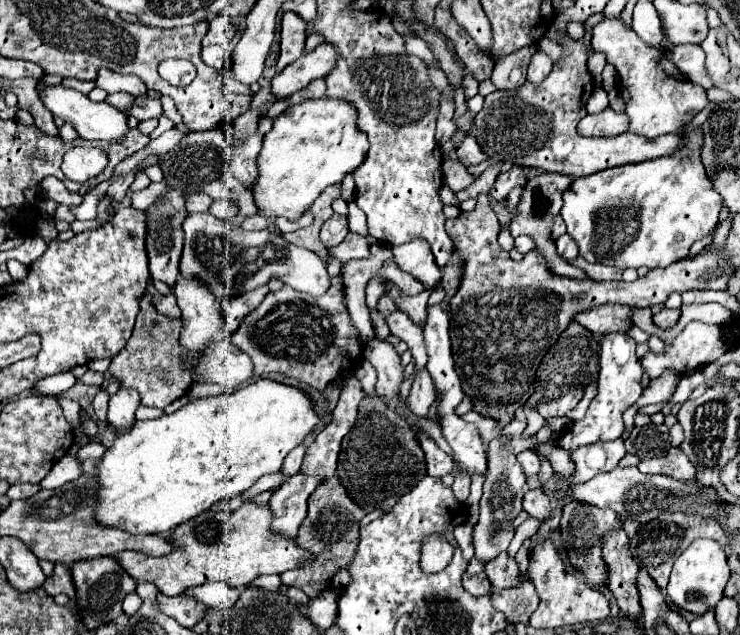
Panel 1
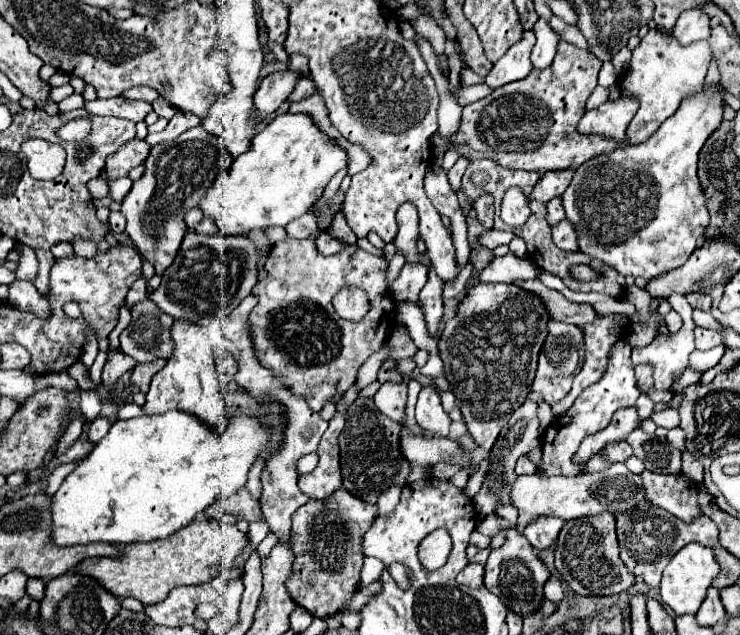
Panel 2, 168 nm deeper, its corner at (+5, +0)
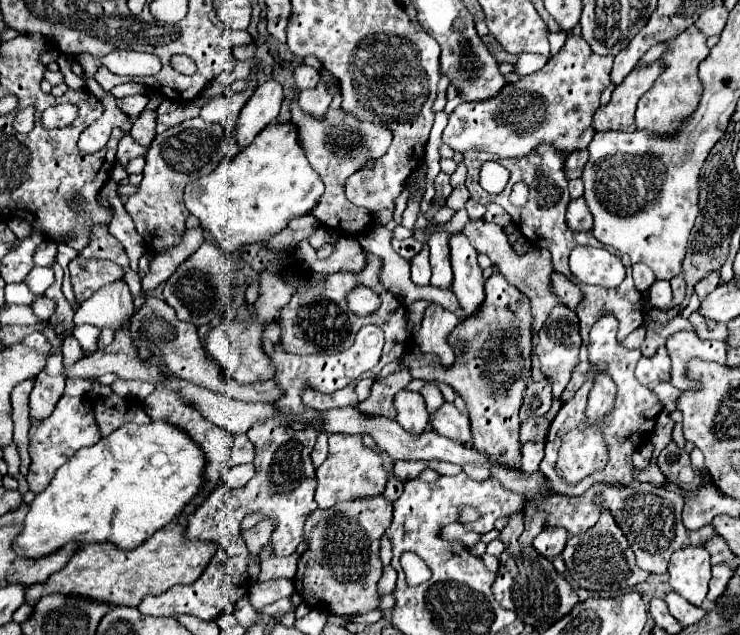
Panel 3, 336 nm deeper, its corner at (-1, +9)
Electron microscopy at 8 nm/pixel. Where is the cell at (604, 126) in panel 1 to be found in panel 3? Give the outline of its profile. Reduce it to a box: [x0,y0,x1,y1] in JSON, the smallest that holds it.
[594,61,664,131]

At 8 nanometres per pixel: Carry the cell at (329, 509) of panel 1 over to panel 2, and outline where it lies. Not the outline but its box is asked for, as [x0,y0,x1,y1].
[288,490,378,618]

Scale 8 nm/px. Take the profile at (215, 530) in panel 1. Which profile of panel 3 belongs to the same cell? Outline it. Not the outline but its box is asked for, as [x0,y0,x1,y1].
[24,523,214,607]

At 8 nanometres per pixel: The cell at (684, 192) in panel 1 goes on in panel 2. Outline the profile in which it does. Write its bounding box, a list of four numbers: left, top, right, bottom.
[562,84,722,280]

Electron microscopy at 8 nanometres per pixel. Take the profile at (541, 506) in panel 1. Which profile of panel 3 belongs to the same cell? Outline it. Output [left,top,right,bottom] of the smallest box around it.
[532,529,566,559]

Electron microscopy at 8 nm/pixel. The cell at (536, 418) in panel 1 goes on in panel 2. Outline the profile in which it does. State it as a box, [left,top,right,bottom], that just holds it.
[537,402,555,430]

